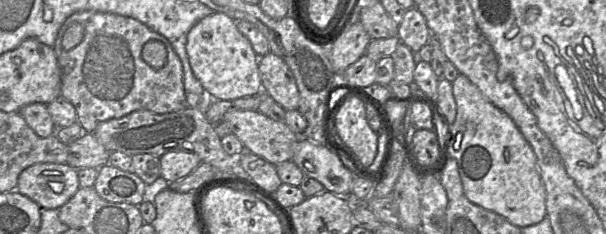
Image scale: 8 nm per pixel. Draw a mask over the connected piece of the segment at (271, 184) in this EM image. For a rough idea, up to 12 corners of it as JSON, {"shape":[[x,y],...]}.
{"shape":[[244,151],[238,164],[248,177],[267,190],[282,183],[276,166]]}

